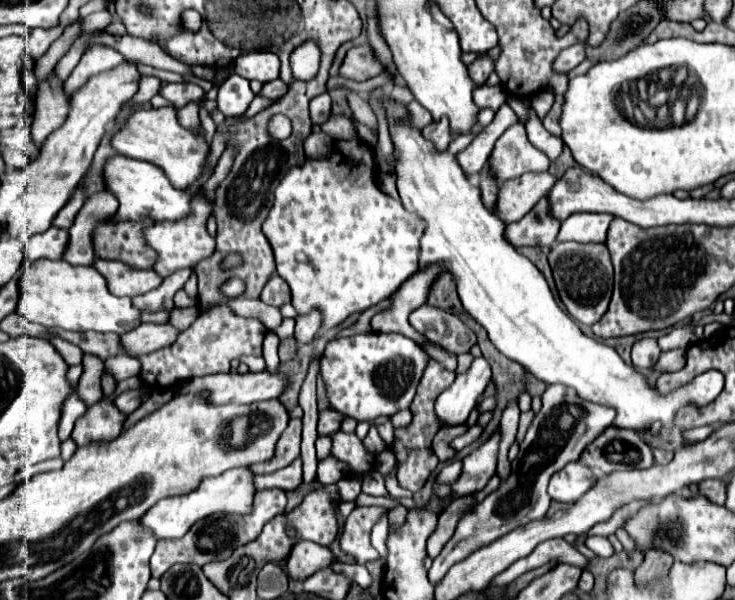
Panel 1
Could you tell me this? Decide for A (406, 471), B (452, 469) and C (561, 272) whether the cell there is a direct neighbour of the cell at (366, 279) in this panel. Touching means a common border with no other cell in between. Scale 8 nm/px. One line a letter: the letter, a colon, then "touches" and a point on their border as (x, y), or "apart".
A: apart
B: apart
C: apart

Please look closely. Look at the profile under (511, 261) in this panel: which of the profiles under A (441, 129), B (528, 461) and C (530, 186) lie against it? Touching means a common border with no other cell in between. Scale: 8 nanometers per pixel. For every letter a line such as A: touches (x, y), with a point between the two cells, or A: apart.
A: touches (434, 145)
B: touches (596, 403)
C: touches (500, 218)

